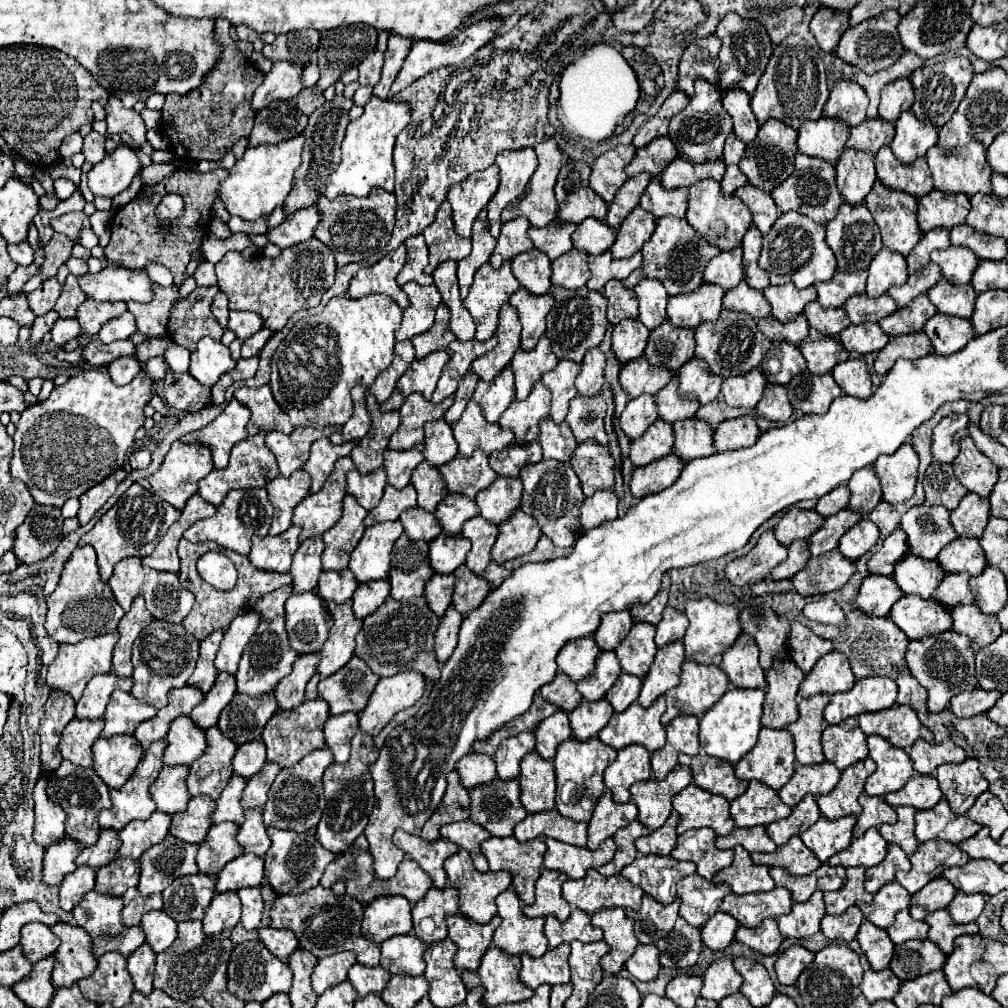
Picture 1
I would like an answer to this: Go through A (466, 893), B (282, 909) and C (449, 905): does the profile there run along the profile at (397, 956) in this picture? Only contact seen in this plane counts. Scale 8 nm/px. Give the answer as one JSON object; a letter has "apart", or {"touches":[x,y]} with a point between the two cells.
{"A":"apart","B":{"touches":[380,954]},"C":{"touches":[419,938]}}

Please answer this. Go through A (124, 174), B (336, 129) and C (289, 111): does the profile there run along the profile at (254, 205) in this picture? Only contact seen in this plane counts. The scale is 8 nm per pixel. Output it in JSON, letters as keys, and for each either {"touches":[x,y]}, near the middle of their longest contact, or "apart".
{"A":"apart","B":{"touches":[295,169]},"C":{"touches":[276,142]}}

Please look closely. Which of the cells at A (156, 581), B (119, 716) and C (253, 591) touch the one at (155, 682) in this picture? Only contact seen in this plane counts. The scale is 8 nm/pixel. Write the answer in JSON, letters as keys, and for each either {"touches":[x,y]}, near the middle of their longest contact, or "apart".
{"A":{"touches":[167,621]},"B":{"touches":[143,701]},"C":{"touches":[189,633]}}

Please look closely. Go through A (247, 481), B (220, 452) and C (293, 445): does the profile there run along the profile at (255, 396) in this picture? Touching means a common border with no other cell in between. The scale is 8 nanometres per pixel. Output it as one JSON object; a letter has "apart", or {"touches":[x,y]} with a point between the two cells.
{"A":{"touches":[258,432]},"B":{"touches":[249,415]},"C":{"touches":[281,431]}}

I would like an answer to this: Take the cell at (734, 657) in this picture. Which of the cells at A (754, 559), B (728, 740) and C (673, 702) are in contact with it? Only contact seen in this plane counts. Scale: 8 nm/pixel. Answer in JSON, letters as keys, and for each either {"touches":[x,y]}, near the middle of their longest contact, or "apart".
{"A":"apart","B":{"touches":[748,687]},"C":{"touches":[725,674]}}

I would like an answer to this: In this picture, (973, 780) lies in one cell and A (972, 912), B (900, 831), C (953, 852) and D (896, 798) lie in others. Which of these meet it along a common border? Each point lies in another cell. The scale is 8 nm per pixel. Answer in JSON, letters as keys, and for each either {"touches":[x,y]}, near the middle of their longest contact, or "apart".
{"A":"apart","B":"apart","C":"apart","D":{"touches":[939,785]}}

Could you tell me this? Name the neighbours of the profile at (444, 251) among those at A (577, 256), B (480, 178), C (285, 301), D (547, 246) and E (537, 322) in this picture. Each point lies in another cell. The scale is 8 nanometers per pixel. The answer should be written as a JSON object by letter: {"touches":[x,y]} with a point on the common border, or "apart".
{"A":"apart","B":{"touches":[453,222]},"C":"apart","D":"apart","E":"apart"}

